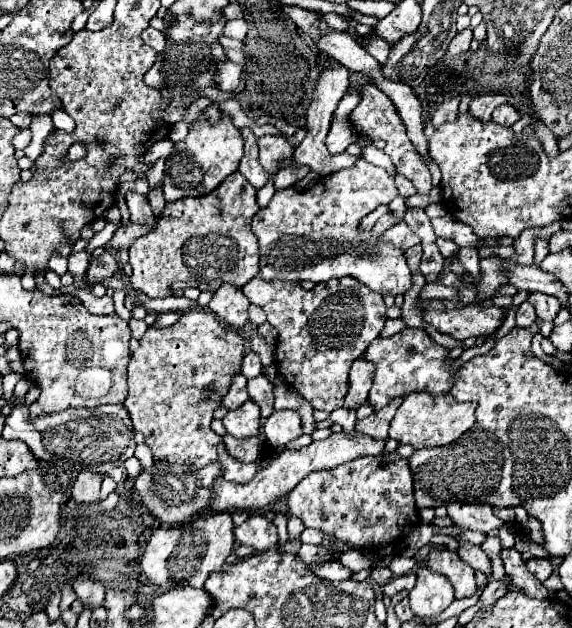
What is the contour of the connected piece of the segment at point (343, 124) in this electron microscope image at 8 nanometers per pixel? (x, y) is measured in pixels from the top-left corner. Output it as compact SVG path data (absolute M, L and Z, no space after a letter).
M351 74L351 86L347 88L347 94L339 102L339 106L337 106L337 110L333 114L331 130L329 130L329 134L325 138L325 146L329 148L331 154L345 152L345 148L357 140L357 134L355 134L353 126L349 124L349 114L359 104L357 86L361 86L361 84L369 84L369 80L359 78L359 74Z

